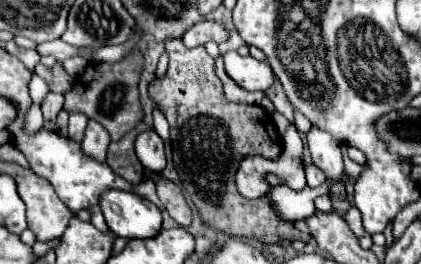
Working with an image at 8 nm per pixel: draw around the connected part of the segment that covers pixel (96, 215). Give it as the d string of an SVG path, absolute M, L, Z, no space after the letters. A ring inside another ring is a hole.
M98 205L89 207L89 212L91 213L91 223L99 229L101 232L108 231L108 226L104 220L103 214Z

